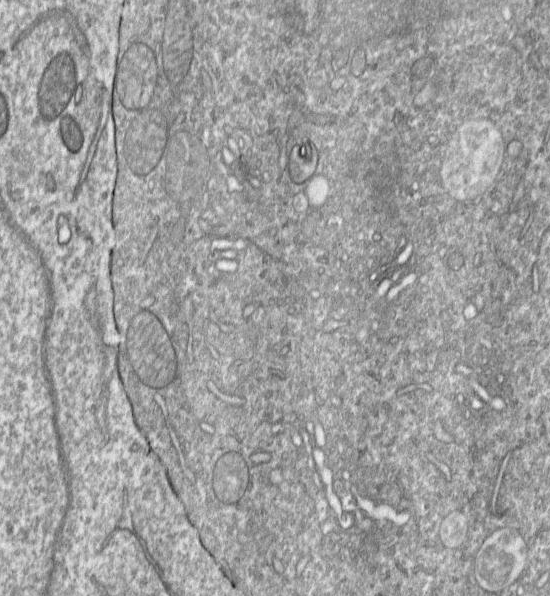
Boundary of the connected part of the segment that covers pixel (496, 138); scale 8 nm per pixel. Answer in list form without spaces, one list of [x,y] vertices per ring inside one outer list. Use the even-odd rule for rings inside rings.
[[[490,118],[467,119],[455,130],[444,150],[440,169],[442,186],[458,202],[477,200],[493,185],[503,151],[502,134]]]

